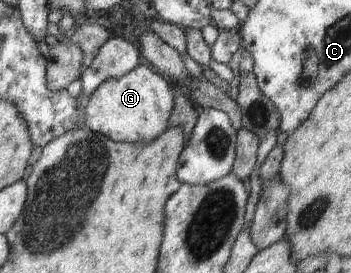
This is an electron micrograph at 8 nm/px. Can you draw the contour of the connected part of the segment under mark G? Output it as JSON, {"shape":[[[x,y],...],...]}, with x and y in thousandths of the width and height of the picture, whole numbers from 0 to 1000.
{"shape":[[[416,231],[390,238],[348,282],[299,289],[245,363],[239,388],[242,469],[311,502],[328,520],[413,524],[447,505],[479,462],[481,421],[496,377],[496,326],[484,289],[442,260]]]}

